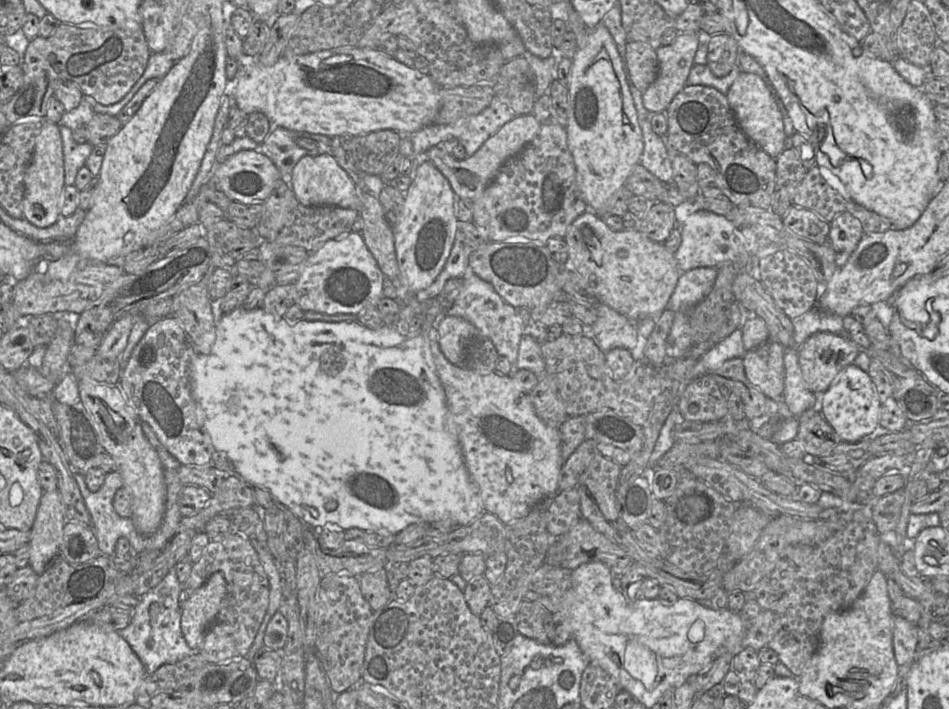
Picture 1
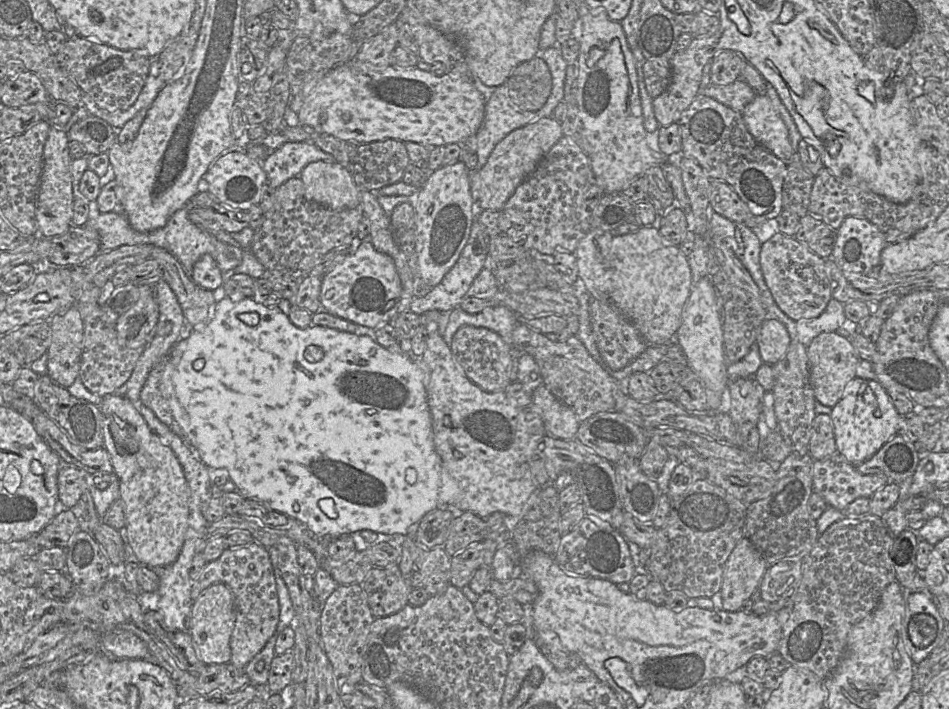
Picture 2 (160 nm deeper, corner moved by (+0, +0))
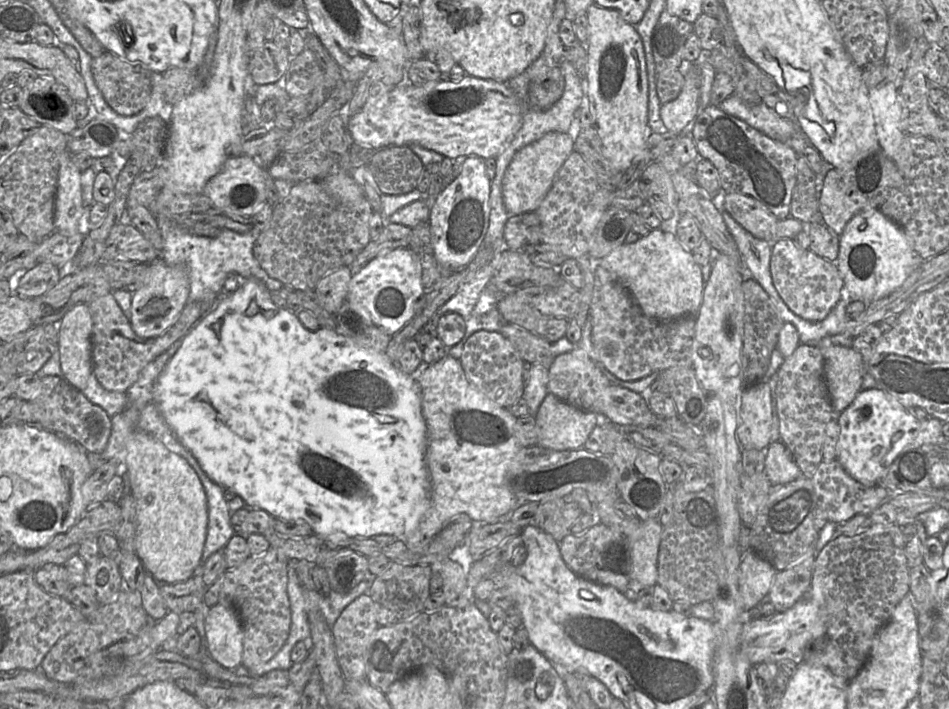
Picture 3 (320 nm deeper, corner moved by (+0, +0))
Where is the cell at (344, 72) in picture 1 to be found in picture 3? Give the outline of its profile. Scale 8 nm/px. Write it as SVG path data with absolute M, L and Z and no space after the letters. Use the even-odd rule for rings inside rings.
M465 75L459 81L440 80L423 86L399 84L381 97L369 99L355 114L349 115L349 103L341 108L343 118L353 141L360 145L381 149L389 146L418 144L449 159L460 156L497 158L519 130L524 109L506 82Z

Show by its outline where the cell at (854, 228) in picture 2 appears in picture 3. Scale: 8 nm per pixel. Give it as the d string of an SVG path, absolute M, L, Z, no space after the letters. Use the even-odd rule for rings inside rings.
M866 209L854 215L839 236L835 265L843 279L846 295L866 304L898 289L923 260L890 219L875 209Z

